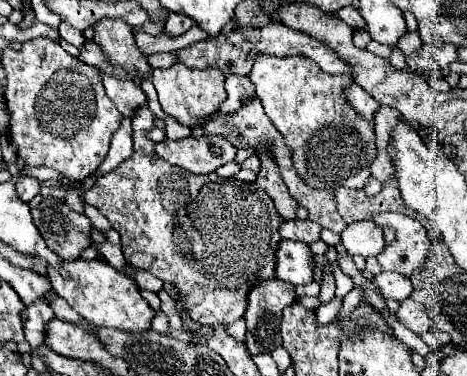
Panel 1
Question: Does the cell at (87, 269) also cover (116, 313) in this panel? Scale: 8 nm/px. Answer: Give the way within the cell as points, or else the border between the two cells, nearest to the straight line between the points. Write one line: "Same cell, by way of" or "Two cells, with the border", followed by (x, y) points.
Same cell, by way of (97, 296)

